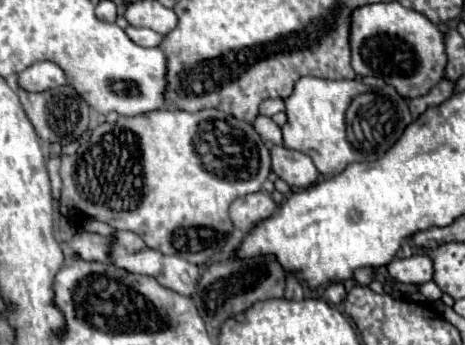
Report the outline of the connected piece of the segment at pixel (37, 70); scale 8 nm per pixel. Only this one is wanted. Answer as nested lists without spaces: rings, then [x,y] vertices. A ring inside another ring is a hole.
[[[50,61],[34,63],[18,75],[18,87],[24,91],[30,91],[30,93],[56,89],[64,83],[66,83],[66,77],[64,77],[62,69]]]

